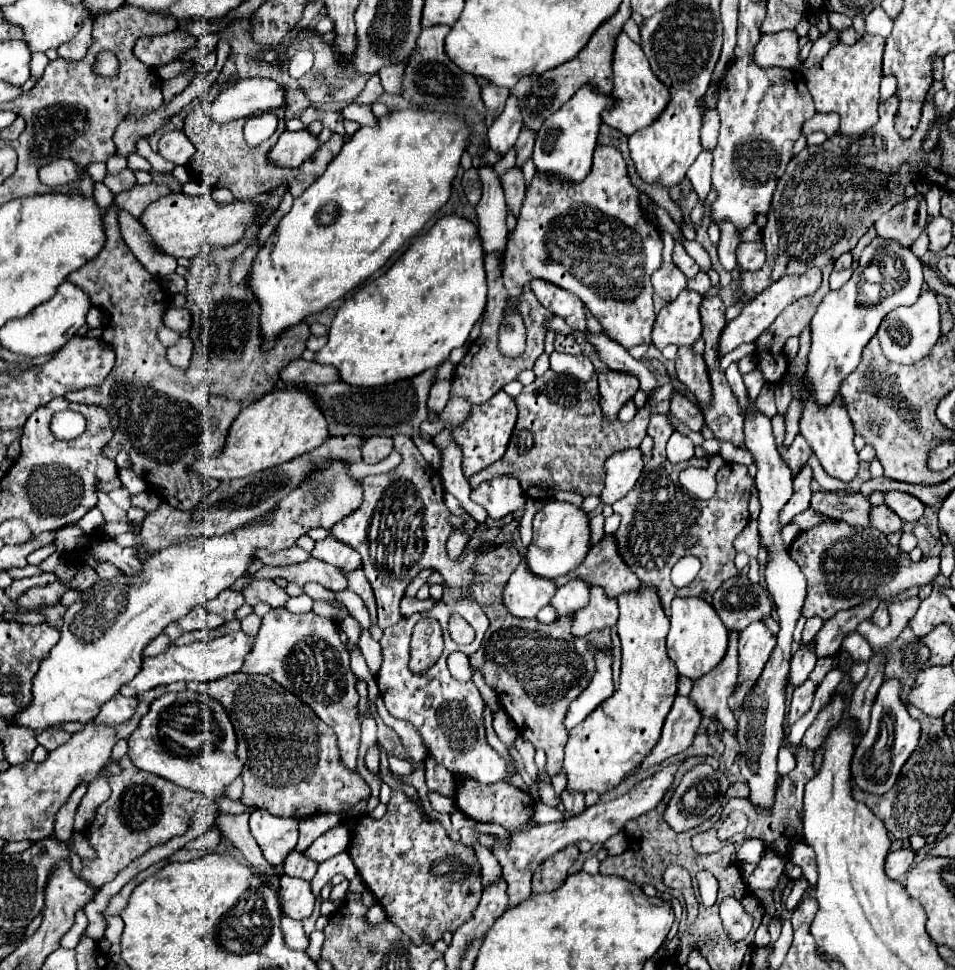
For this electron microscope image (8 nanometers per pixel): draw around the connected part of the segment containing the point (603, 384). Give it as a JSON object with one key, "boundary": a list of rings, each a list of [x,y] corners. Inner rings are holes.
{"boundary":[[[605,370],[599,374],[599,392],[601,392],[601,406],[607,420],[615,420],[623,402],[633,398],[639,390],[639,378],[633,374],[623,374],[615,370]]]}

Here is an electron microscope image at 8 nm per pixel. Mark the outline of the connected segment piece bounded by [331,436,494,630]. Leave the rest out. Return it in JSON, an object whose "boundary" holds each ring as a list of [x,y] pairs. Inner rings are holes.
{"boundary":[[[395,438],[395,450],[403,456],[401,464],[391,472],[361,478],[361,506],[331,528],[335,538],[357,548],[363,558],[365,576],[375,590],[379,612],[377,626],[381,630],[395,626],[395,622],[403,618],[399,614],[399,602],[403,595],[397,590],[405,590],[405,584],[409,584],[423,568],[437,570],[443,576],[443,584],[449,587],[471,588],[475,582],[472,565],[481,553],[494,546],[491,542],[485,542],[459,560],[451,560],[445,546],[451,532],[451,524],[447,524],[449,510],[445,506],[443,494],[435,494],[435,470],[423,460],[411,438]]]}

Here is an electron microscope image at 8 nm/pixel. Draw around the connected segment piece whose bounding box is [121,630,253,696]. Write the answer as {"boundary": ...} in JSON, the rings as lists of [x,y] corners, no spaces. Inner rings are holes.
{"boundary":[[[231,632],[225,634],[221,638],[209,640],[209,642],[193,642],[187,646],[169,646],[163,654],[155,656],[155,658],[143,658],[143,666],[139,670],[139,674],[123,684],[121,694],[123,696],[137,696],[141,692],[147,692],[155,686],[167,686],[171,682],[189,682],[189,680],[197,680],[197,682],[211,682],[223,676],[229,676],[233,672],[239,672],[243,668],[243,662],[247,658],[247,654],[251,652],[251,640],[253,636],[239,632]]]}

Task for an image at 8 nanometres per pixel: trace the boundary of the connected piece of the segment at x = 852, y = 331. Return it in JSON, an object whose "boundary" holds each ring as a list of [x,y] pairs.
{"boundary":[[[887,242],[885,252],[889,252],[893,258],[901,258],[905,274],[907,274],[903,286],[897,284],[897,288],[893,288],[893,292],[887,292],[887,294],[883,292],[881,300],[875,304],[863,302],[859,296],[861,294],[859,280],[863,280],[863,268],[869,262],[873,262],[875,258],[861,256],[859,266],[853,270],[851,280],[843,288],[829,292],[823,298],[823,302],[819,304],[815,316],[811,318],[811,350],[809,350],[809,358],[807,358],[807,378],[811,380],[811,392],[815,394],[815,400],[819,404],[829,404],[835,398],[835,394],[839,392],[839,384],[843,382],[843,378],[847,378],[847,374],[851,374],[851,370],[855,370],[855,366],[859,366],[861,354],[863,354],[867,342],[877,334],[881,320],[897,306],[911,306],[921,294],[923,268],[921,268],[921,260],[911,252],[911,248],[903,248],[897,242]]]}

